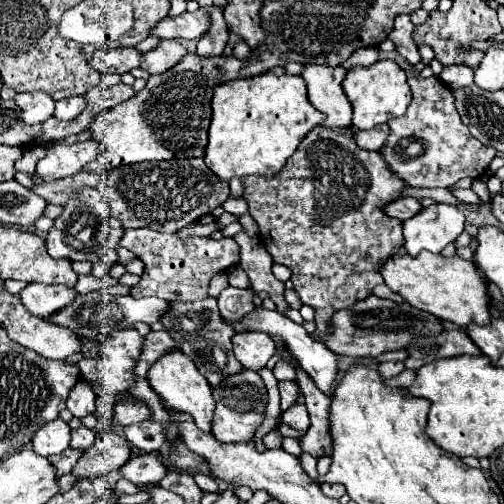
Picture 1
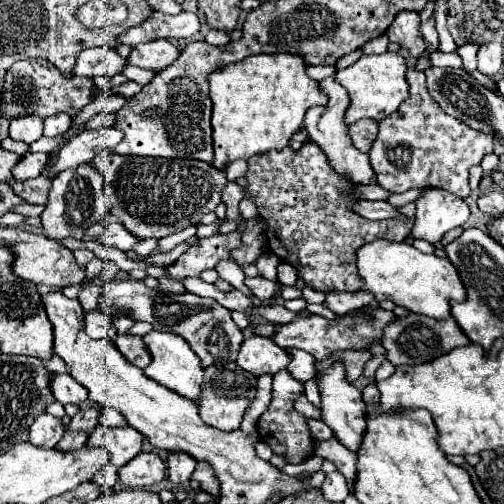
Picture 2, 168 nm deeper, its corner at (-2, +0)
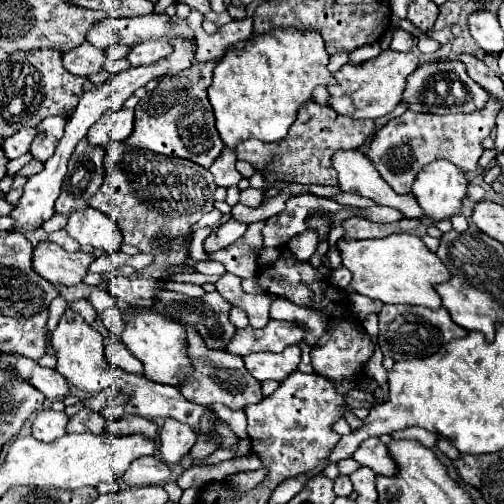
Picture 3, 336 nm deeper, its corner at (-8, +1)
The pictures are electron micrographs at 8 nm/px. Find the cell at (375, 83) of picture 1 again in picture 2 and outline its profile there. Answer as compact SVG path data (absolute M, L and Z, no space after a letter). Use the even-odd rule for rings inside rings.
M386 51L382 55L362 55L354 65L340 69L336 73L336 79L342 87L348 89L348 95L350 95L346 123L352 125L364 117L382 121L388 115L392 115L400 107L400 103L404 103L410 97L404 73L406 73L404 57L400 53L390 53L390 51Z

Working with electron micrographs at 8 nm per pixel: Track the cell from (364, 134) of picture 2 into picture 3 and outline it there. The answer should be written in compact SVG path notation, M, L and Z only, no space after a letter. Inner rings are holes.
M314 100L304 102L296 114L296 122L290 126L288 134L276 142L266 144L260 140L248 140L240 142L236 146L238 160L250 162L256 172L260 172L266 180L266 186L260 190L244 190L240 192L240 202L246 206L258 206L264 198L264 192L270 184L276 182L276 174L280 174L280 182L296 182L296 184L320 184L320 186L338 186L338 174L334 174L334 168L328 168L328 160L332 160L332 154L336 150L354 150L364 144L368 134L374 128L374 120L356 120L356 118L344 118L342 114L336 114L330 106L320 106Z

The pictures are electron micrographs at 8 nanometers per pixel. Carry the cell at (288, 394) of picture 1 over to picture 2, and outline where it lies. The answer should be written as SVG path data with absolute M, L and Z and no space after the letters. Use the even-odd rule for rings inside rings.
M302 393L296 401L294 401L294 409L300 411L300 415L304 417L312 417L312 419L320 419L320 407L314 407L308 397Z

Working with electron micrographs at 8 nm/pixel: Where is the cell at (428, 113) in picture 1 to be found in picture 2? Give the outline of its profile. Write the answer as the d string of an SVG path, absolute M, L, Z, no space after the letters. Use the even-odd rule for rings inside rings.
M410 67L406 81L410 85L410 99L406 99L394 115L380 121L378 137L368 153L378 185L392 193L404 193L412 187L440 187L466 199L470 195L468 169L480 165L484 155L494 151L494 137L474 131L446 115L438 103L430 99L422 71Z

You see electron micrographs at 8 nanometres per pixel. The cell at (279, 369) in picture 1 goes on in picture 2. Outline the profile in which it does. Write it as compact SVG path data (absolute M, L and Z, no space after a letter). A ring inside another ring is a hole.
M278 371L278 375L274 375L274 385L272 385L272 403L264 411L264 415L258 419L260 439L268 443L274 449L274 453L284 455L288 463L302 463L312 455L312 435L308 431L306 419L292 407L294 399L300 393L304 393L304 385L296 381L288 371Z

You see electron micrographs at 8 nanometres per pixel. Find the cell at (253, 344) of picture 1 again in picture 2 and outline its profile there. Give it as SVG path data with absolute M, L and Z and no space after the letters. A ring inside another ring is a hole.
M250 335L242 341L238 351L238 365L244 371L250 371L252 375L260 377L264 373L278 373L280 369L286 369L290 361L290 355L282 351L272 339Z

